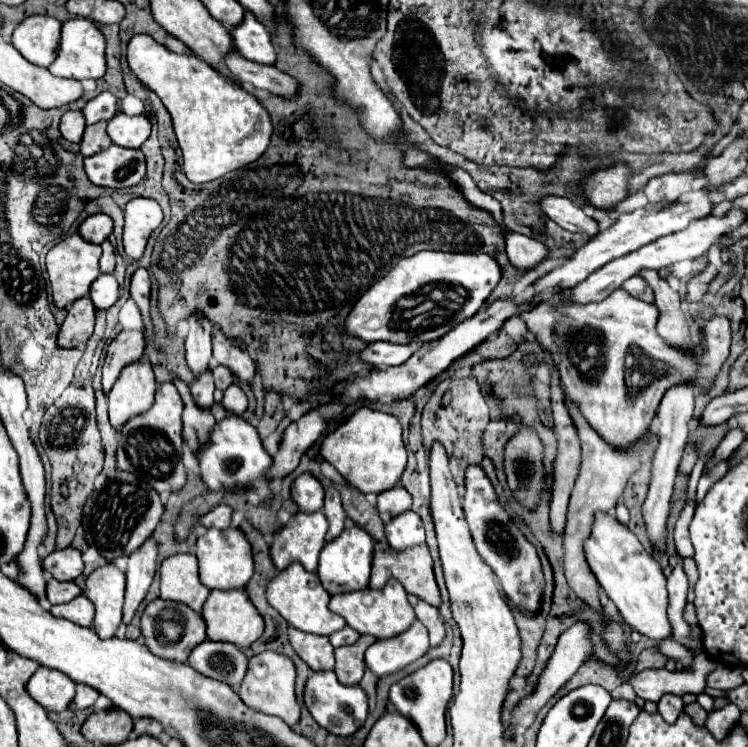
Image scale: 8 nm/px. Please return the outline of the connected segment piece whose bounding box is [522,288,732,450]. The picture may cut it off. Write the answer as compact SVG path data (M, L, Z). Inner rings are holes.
M622 288L614 290L608 298L596 304L570 304L568 292L560 292L550 302L538 304L532 310L522 314L528 332L534 334L538 344L554 358L560 370L560 378L566 390L566 396L570 402L578 406L586 422L616 450L628 450L632 444L640 442L646 432L650 430L652 418L656 416L656 410L660 406L662 396L666 390L670 390L676 384L694 384L700 386L704 392L714 386L714 380L726 362L730 354L730 320L726 316L712 316L710 320L692 320L692 328L702 330L704 342L696 344L692 350L680 350L670 346L666 340L662 340L656 332L658 322L658 308L654 304L646 304L642 300L630 298ZM628 372L644 372L644 382L648 382L644 388L636 390L636 396L630 394L630 388L626 386L626 374Z

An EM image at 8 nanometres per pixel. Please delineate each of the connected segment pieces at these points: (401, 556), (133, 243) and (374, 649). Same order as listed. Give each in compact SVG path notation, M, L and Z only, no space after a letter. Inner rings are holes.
M418 544L418 546L412 546L412 548L400 550L400 552L396 552L392 548L388 548L384 552L374 552L370 588L380 590L390 578L400 580L400 584L404 586L404 590L408 594L414 594L414 596L422 598L424 602L428 602L432 606L440 606L440 590L438 590L438 584L436 584L436 578L434 578L432 558L430 558L430 552L428 552L426 544Z
M132 198L126 208L126 224L124 224L124 250L126 256L138 260L144 254L150 234L162 222L162 208L156 200L150 198Z
M414 622L406 632L376 640L368 650L366 650L366 666L376 674L376 676L386 676L402 670L410 662L418 660L424 656L428 650L428 632L422 622Z

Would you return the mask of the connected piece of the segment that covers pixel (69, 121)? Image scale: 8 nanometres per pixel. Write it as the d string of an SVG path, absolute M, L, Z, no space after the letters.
M66 112L60 120L60 132L68 142L80 142L84 136L84 116L82 112Z

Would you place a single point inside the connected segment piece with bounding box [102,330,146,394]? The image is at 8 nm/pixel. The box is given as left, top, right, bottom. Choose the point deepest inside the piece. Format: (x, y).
(127, 347)

